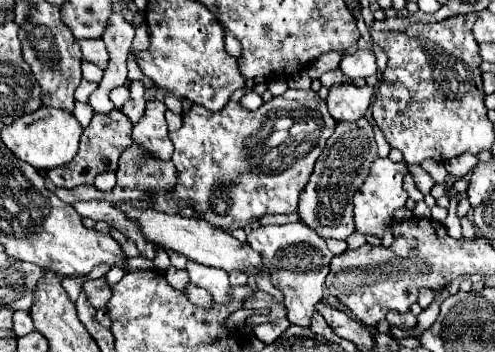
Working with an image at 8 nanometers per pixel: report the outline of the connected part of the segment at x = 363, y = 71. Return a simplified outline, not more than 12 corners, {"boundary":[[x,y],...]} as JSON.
{"boundary":[[374,52],[342,56],[340,68],[352,80],[376,74]]}

